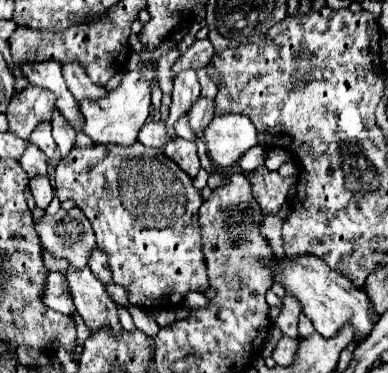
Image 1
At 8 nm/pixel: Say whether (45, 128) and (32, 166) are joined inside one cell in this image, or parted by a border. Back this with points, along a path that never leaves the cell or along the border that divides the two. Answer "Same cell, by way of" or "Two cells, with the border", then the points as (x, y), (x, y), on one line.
Two cells, with the border (29, 142), (36, 144), (46, 154), (46, 157), (48, 159)

